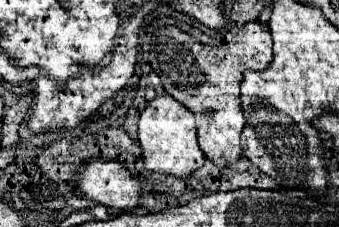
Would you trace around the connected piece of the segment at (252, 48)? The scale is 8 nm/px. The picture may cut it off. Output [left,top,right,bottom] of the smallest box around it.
[152,22,272,168]

